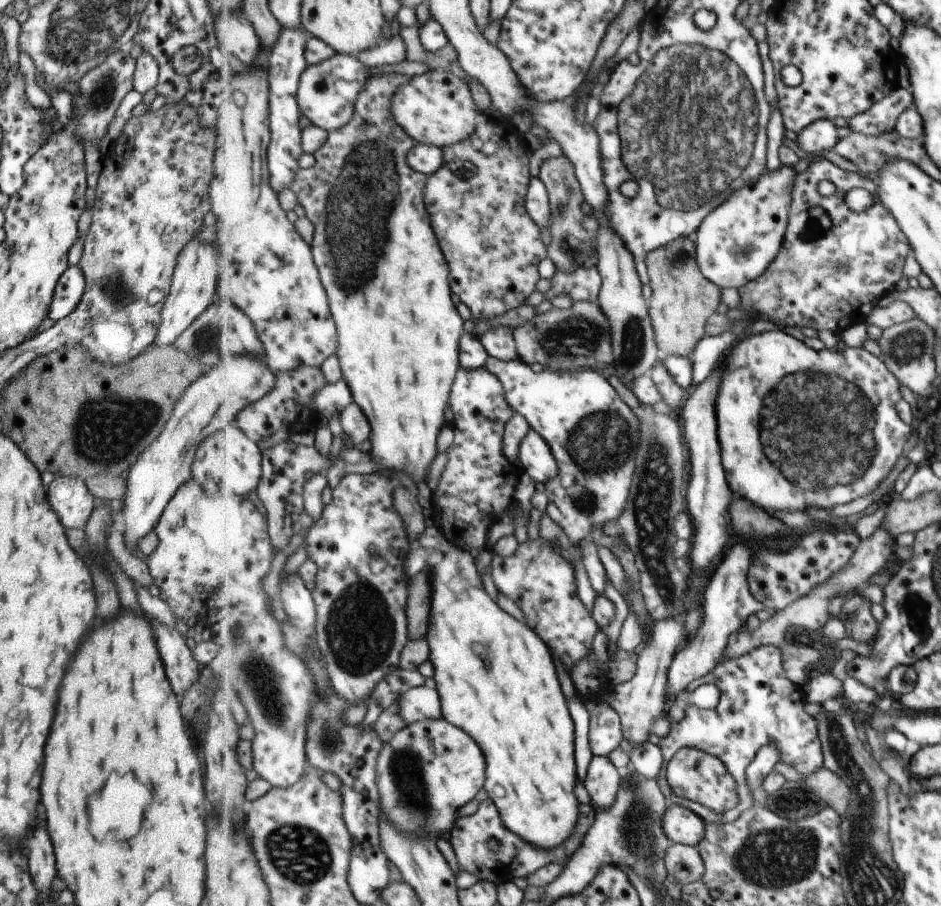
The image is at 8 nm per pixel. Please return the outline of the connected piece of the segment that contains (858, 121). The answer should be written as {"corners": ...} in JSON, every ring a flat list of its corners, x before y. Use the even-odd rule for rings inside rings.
{"corners":[[897,88,885,94,885,98,877,102,870,110,861,113,845,123,853,132,880,136,893,131,895,120,912,107,911,94,903,88]]}

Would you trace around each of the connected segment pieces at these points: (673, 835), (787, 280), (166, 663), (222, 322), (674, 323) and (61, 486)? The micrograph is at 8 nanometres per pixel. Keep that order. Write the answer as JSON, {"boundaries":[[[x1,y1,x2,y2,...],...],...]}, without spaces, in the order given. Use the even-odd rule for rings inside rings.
{"boundaries":[[[670,804,664,820,665,834,673,843,698,847,707,834,706,820,683,806]],[[819,160,812,162,808,168,797,174,795,190,793,190,793,202,789,208,789,226,783,248,779,256,775,258,772,266,763,276,747,282,739,288,741,307,745,310,753,310,759,315,759,319,768,320,782,328,813,328,818,330,830,330,839,335,841,330,847,330,850,326,867,322,869,316,876,310,879,300,885,295,885,290,891,290,891,286,901,276,901,266,905,256,911,252,908,240,897,227,895,219,885,210,885,206,875,197,875,204,867,208,865,212,853,212,847,206,846,197,853,188,864,187,869,192,877,193,877,186,871,178,864,176,863,172,847,172,839,166,835,166,831,160],[823,180,830,181,836,187,836,193,831,196,823,196,819,192,819,184],[813,206,827,208,832,226,823,231,813,224,809,210]],[[153,620,153,634,157,642,157,650,163,662,163,670,171,690,177,698,203,675,203,670,192,657,191,646,177,633,159,621]],[[212,302,201,313,201,318,211,318,211,326,219,330,217,350,219,354,243,355,249,353,263,356,264,344,259,338,256,326,245,310,237,304]],[[694,237,679,238,653,250,648,257,648,274,652,295,649,313,655,342,661,355,689,358,697,344,707,336,706,328,722,302,722,289,703,275,697,261]],[[73,475,55,476,48,484,46,497,64,529,84,529,95,505,84,480]]]}

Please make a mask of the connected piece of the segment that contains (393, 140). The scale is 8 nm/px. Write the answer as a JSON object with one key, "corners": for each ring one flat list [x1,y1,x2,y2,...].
{"corners":[[396,73,373,76,371,82,367,82,359,93,359,98,356,100,356,112,352,121,330,133,323,148,315,154,317,157,315,166,300,170,292,190,297,193,307,218,314,225,314,234,317,234,317,238,314,238,312,243,312,251,314,252,314,260,320,270,321,280,328,290,330,309,337,325,338,349,336,353,340,358,344,379,349,382,349,386,353,390,354,401,365,410,365,414,369,414,369,420,373,422,373,454,387,468,397,468,397,470,403,470,403,472,413,474,413,476,423,476,429,470,429,462,433,462,435,456,437,456,437,438,439,438,439,432,444,426,445,408,447,408,447,402,452,397,452,386,460,369,460,340,464,336,463,326,465,326,465,321,463,321,459,310,455,308,455,304,451,300,453,294,451,294,451,286,449,286,449,266,447,266,445,256,439,248,439,240,433,232,431,216,429,216,429,210,425,206,425,191,428,186,429,176,409,166,408,154,415,148,416,141,396,121,396,116,392,111,391,100,393,100,393,96,411,78,413,77]]}

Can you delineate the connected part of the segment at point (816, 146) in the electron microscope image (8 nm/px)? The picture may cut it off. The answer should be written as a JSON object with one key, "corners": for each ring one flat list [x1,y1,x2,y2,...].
{"corners":[[828,119,817,120,813,125,807,126,798,136,798,144,809,154,834,150,840,142,837,136,839,123]]}

